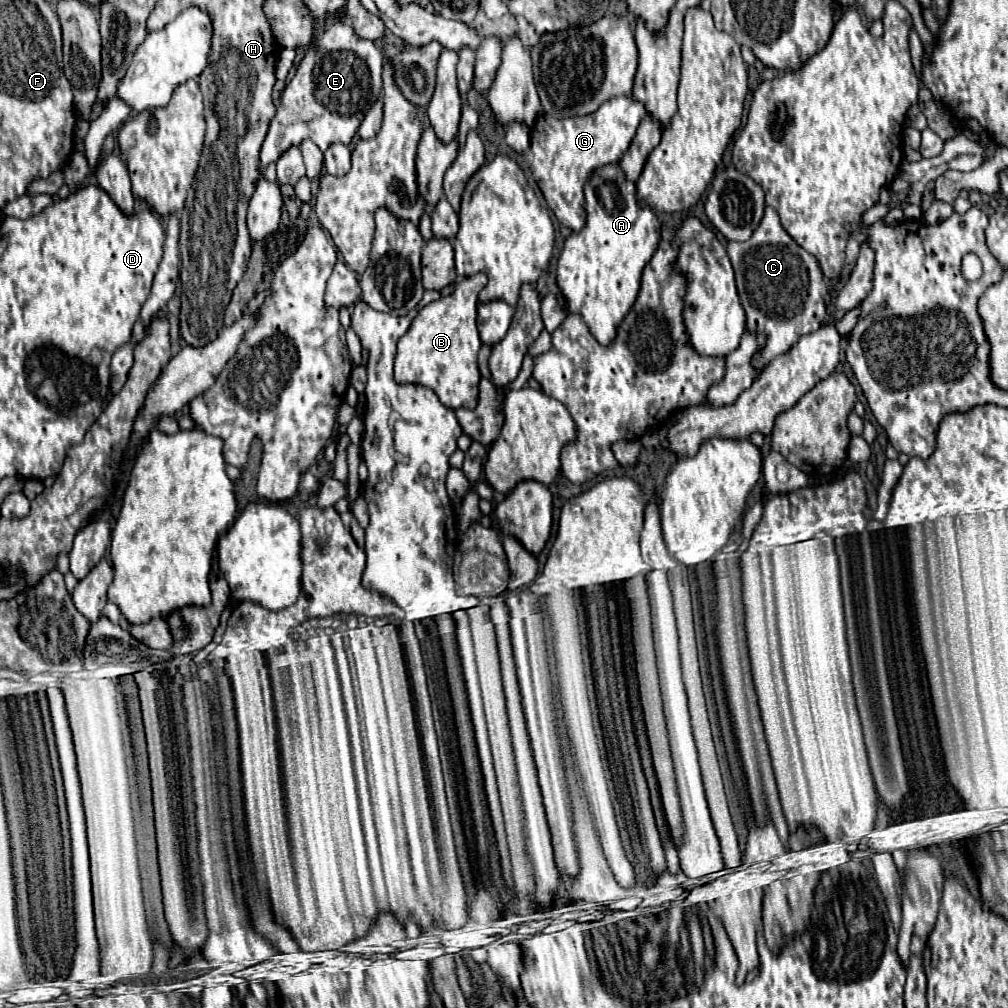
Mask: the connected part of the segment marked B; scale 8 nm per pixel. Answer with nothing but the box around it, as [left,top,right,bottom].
[394,273,486,411]

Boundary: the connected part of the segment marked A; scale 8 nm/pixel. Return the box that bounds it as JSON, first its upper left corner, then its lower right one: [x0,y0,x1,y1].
[556,165,660,345]

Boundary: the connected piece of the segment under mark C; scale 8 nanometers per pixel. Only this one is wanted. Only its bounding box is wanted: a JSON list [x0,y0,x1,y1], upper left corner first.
[726,207,828,371]

